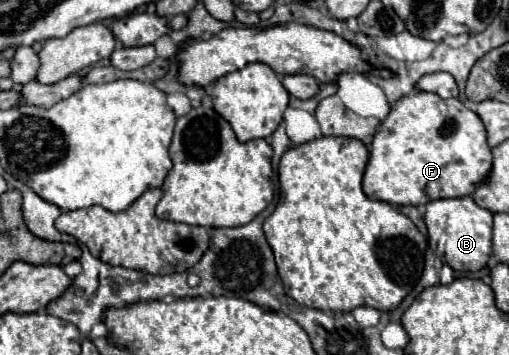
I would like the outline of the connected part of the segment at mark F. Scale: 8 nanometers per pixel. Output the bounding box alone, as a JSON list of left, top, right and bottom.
[363,91,491,205]

